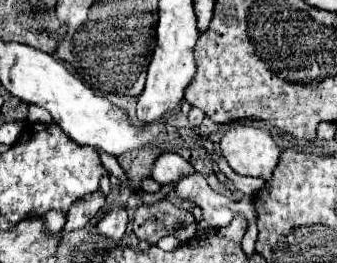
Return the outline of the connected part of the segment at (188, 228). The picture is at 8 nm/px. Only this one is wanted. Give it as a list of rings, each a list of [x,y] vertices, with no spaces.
[[[162,199],[150,207],[142,207],[142,213],[134,215],[132,227],[138,239],[152,245],[164,235],[174,235],[182,243],[194,237],[194,215],[186,209],[174,207],[170,201]]]

